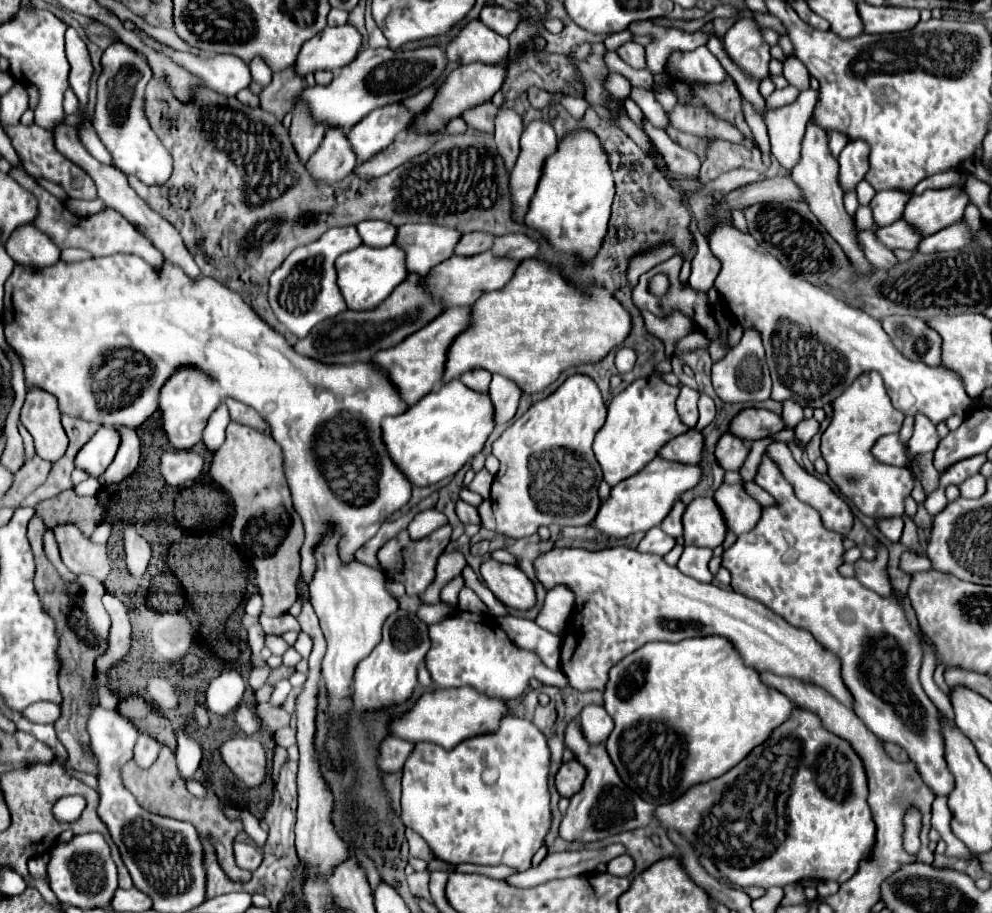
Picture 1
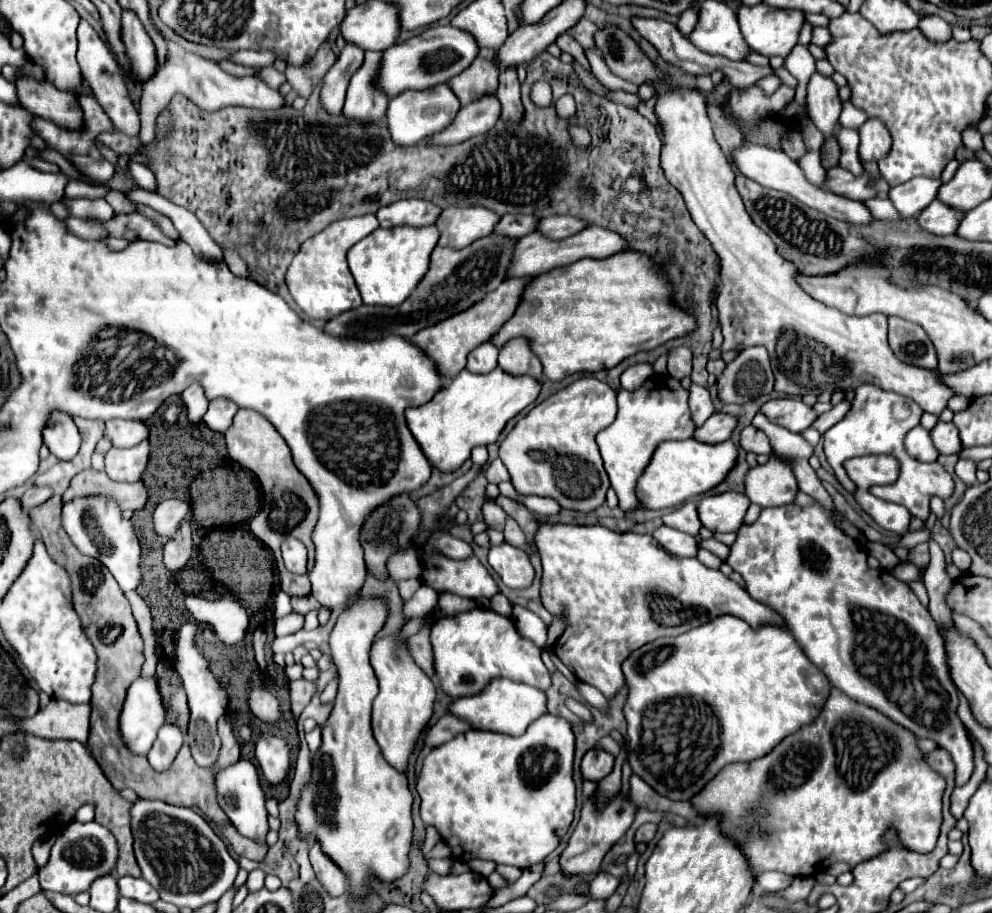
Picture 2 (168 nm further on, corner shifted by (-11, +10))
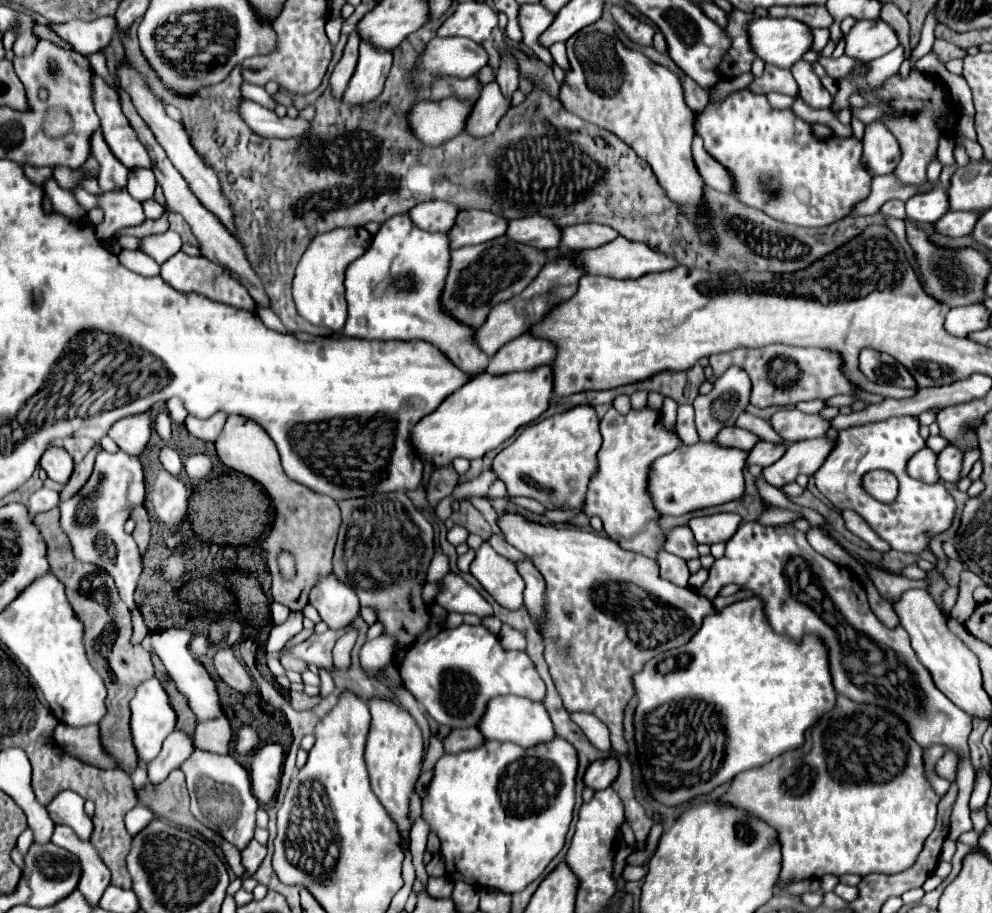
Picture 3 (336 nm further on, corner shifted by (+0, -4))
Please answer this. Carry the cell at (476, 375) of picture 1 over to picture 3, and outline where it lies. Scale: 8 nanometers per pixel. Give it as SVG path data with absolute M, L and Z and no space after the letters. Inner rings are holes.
M399 214L387 220L373 236L363 256L353 260L345 270L345 288L349 320L337 336L371 338L371 340L427 340L443 350L451 362L467 376L475 378L487 368L487 354L473 344L473 328L453 324L439 312L439 288L447 276L447 236L415 228L409 216Z

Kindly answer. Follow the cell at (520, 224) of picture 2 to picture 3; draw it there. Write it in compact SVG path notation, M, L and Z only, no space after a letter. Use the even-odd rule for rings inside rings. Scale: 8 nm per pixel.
M527 216L523 220L511 220L505 236L533 248L557 248L559 228L543 216Z

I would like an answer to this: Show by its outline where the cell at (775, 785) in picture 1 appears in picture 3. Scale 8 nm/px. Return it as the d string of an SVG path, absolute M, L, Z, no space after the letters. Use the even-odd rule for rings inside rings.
M837 696L835 708L813 726L809 740L809 750L801 746L769 764L737 774L729 790L719 798L723 806L745 810L777 830L783 854L777 882L819 880L825 874L891 875L911 868L935 828L939 796L923 774L923 750L907 736L903 722L883 708L855 704L845 696Z

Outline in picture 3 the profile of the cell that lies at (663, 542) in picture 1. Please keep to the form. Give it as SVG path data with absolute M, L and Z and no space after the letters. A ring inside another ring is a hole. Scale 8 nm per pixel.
M661 550L661 552L657 552L657 562L661 566L661 576L665 580L671 580L673 584L679 584L679 586L687 586L689 568L683 558Z

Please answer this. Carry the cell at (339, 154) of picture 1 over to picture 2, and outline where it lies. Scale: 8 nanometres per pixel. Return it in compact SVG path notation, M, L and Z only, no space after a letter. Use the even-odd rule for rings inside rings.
M366 52L364 64L356 70L350 80L348 96L344 104L344 116L362 120L362 122L376 122L384 118L386 106L390 98L378 90L378 66L382 64L382 52Z

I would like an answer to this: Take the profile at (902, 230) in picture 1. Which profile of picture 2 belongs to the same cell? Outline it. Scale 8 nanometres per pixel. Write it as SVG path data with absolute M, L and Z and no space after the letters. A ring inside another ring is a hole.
M934 200L926 210L918 214L918 224L932 234L946 236L958 230L958 222L962 222L962 218L964 218L962 210L954 210L952 206L946 206L944 202Z

